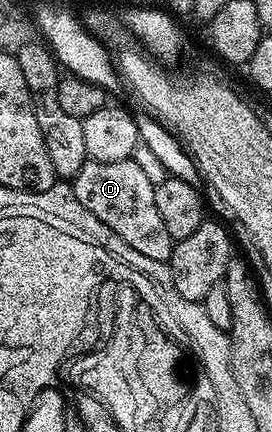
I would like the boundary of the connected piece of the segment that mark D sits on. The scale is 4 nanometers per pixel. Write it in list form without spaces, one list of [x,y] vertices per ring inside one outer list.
[[[130,158],[108,164],[87,160],[71,180],[71,192],[83,208],[103,221],[107,228],[111,228],[131,248],[163,264],[170,258],[173,241],[167,228],[163,228],[155,205],[154,188],[151,180],[144,175],[143,168]]]

